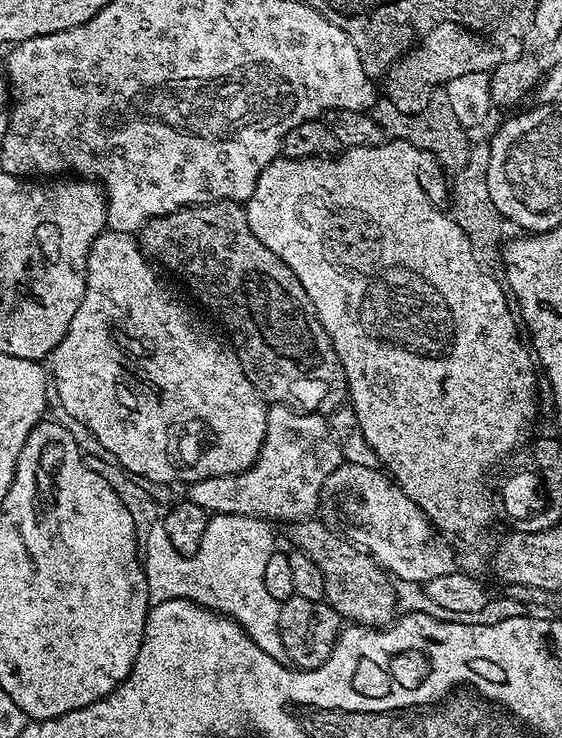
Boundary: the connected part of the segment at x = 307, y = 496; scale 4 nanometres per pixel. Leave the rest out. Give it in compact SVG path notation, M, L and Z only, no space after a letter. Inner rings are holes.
M274 404L268 408L268 417L266 418L266 434L264 435L264 444L260 447L260 453L256 459L255 464L251 468L246 469L244 472L237 472L235 476L211 476L205 480L197 480L195 484L191 485L187 489L187 499L193 500L198 506L202 506L210 514L220 513L222 515L244 515L253 516L259 520L265 520L267 522L275 522L274 520L284 520L283 522L291 522L293 520L307 520L319 509L320 495L322 490L326 486L326 480L330 478L338 466L345 463L343 456L343 448L341 447L341 441L332 437L332 428L323 420L323 415L315 412L302 412L286 404Z

